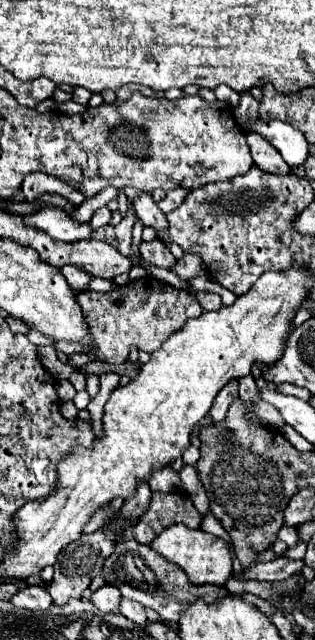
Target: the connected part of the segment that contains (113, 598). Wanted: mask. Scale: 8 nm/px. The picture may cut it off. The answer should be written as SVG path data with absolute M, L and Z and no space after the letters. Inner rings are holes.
M104 584L94 592L94 606L102 612L118 612L116 606L120 604L120 590L112 584Z

